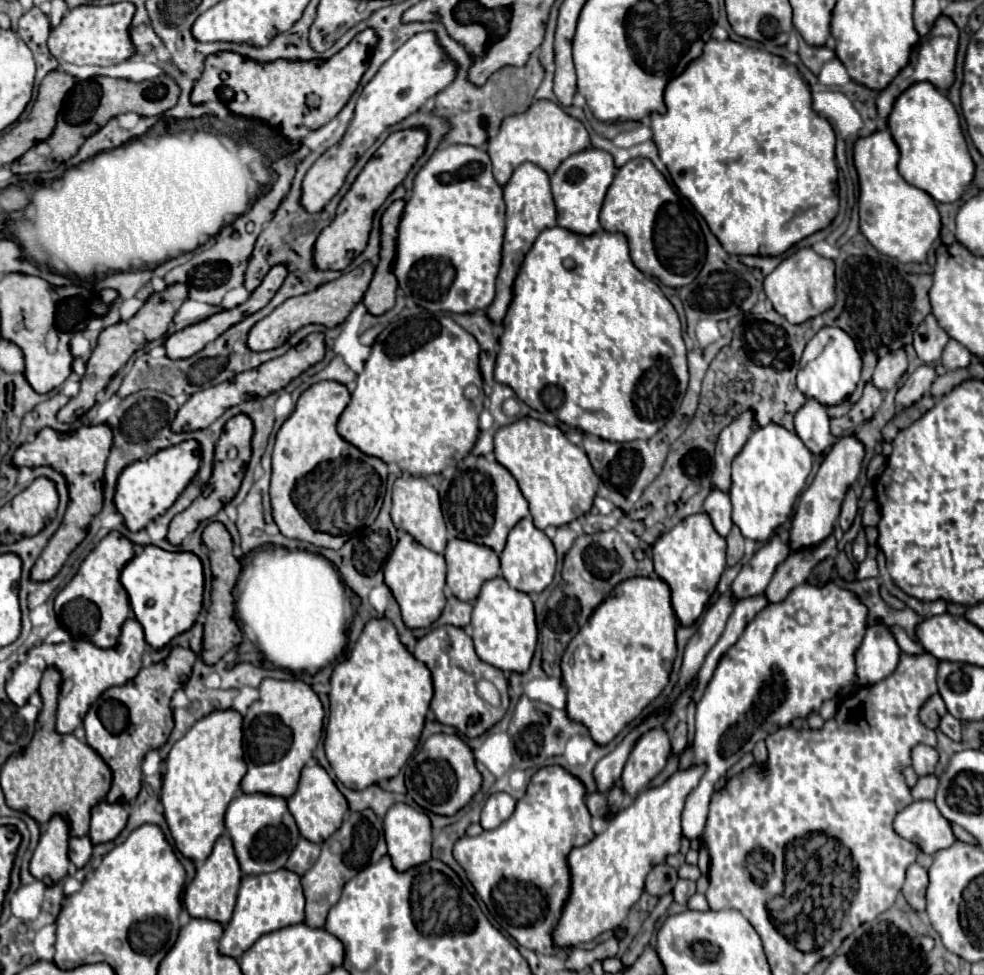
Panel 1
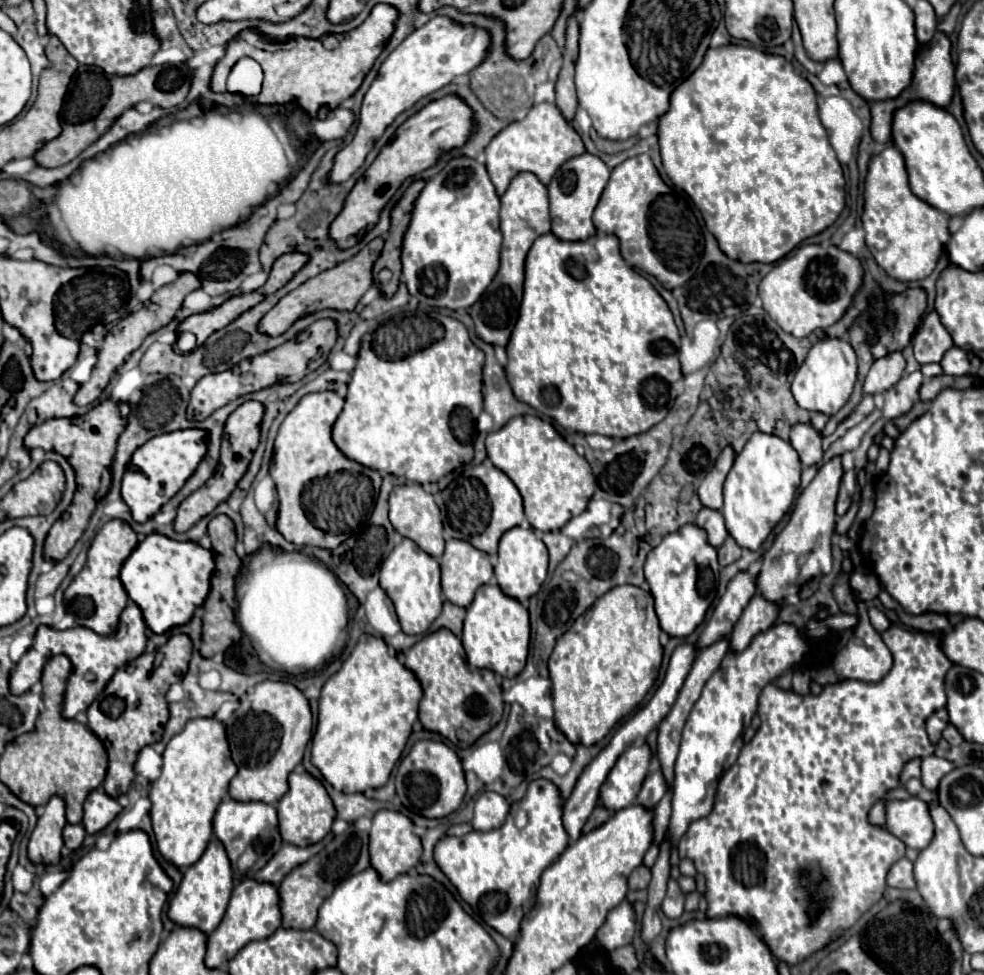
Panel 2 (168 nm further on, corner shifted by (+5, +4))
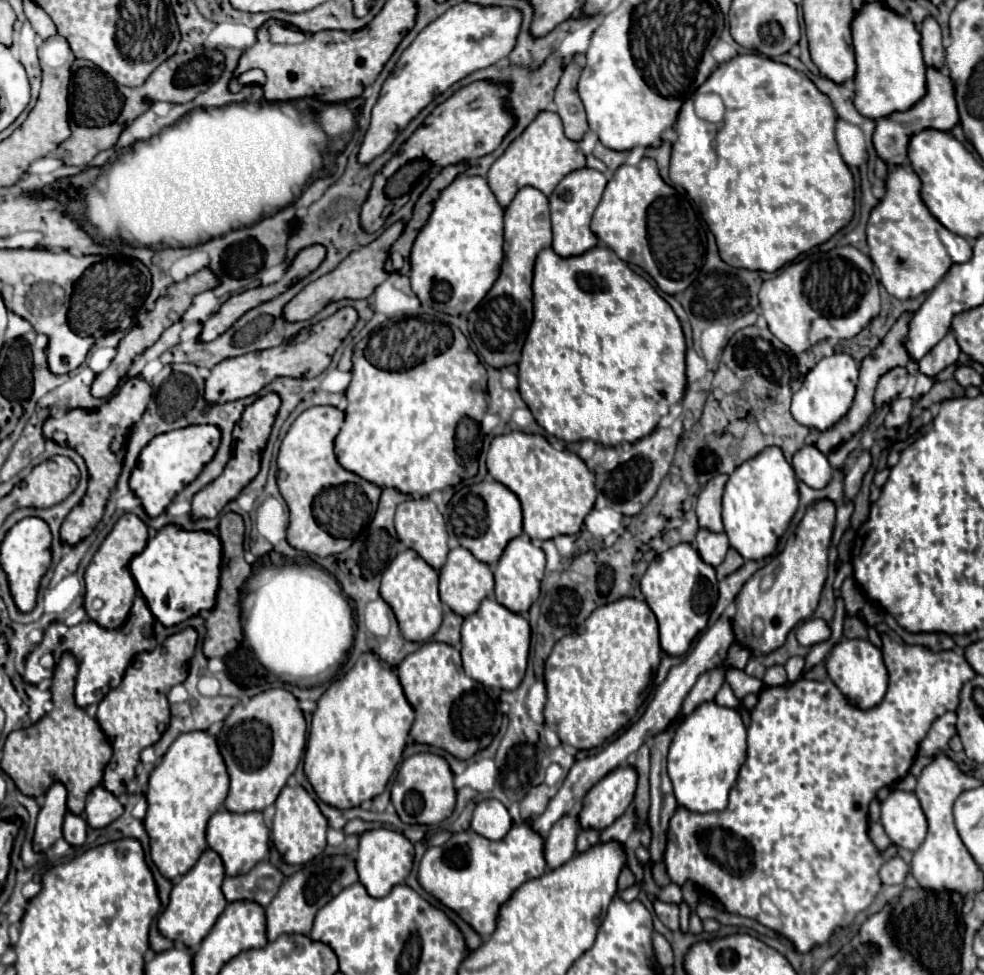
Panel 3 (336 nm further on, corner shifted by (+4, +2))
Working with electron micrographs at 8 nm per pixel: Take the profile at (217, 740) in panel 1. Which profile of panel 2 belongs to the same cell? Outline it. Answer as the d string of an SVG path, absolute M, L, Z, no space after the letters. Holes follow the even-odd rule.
M197 717L191 719L181 733L177 733L163 751L163 767L159 779L153 781L149 799L153 803L151 807L151 821L153 831L157 839L159 853L179 869L185 869L193 865L205 851L211 835L213 835L213 815L217 811L217 805L227 797L229 781L235 777L237 765L231 759L229 743L227 743L227 731L225 725L215 717Z

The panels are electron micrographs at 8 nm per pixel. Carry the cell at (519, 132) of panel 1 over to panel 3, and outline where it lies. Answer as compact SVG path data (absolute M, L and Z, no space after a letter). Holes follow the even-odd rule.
M544 111L530 123L530 127L518 139L512 141L504 155L494 161L494 165L488 171L488 185L496 195L498 203L506 209L514 195L518 193L518 189L530 185L542 191L544 195L550 195L554 187L562 181L562 177L582 167L586 167L586 157L580 145L564 135L562 121L556 113Z

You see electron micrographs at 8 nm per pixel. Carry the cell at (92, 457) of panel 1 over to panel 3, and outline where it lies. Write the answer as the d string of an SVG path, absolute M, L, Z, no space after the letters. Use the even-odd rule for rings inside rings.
M130 377L122 385L122 389L110 401L106 401L102 407L90 409L90 411L72 409L64 417L60 417L60 419L50 417L44 423L44 435L48 439L58 429L66 433L66 437L68 437L66 445L76 449L84 457L84 461L88 465L88 473L90 473L86 495L68 513L68 517L66 517L62 529L60 529L60 535L62 535L64 543L70 543L70 545L80 543L100 523L100 519L104 515L106 501L108 501L108 497L110 497L110 493L112 493L112 489L118 481L118 475L122 471L122 459L124 459L124 453L126 453L126 441L128 441L128 435L130 435L130 429L142 417L150 399L152 399L152 385L148 381L144 381L142 377Z

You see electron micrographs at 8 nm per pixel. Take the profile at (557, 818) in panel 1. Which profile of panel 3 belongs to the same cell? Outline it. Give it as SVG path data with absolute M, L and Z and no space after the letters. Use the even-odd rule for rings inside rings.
M514 823L502 841L488 841L474 831L452 833L444 845L426 849L418 867L418 883L428 895L456 911L462 921L486 939L494 931L502 901L528 879L536 879L544 873L546 859L542 857L542 845L544 839L524 823Z

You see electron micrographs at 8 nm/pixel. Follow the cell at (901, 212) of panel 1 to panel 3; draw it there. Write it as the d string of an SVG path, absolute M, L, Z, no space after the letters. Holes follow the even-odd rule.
M892 167L886 185L886 195L870 213L866 239L880 283L892 297L904 301L932 291L954 265L954 261L968 261L968 241L950 233L928 211L920 197L920 179L912 169Z

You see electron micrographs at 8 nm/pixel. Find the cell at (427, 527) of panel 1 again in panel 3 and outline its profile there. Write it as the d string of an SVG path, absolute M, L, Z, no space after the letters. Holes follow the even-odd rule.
M410 499L398 505L396 509L396 533L398 539L408 547L414 549L430 567L440 571L448 557L448 533L442 513L436 509L436 505L430 499Z

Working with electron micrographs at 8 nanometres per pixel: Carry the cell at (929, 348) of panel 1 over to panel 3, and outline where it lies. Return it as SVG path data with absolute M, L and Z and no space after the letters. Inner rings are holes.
M948 333L922 361L920 361L920 373L928 375L928 377L936 377L940 371L944 371L946 367L950 367L952 363L956 363L960 355L960 347L954 339L954 333Z

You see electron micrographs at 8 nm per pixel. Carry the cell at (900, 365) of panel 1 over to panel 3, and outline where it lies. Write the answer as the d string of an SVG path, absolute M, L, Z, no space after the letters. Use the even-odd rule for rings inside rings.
M904 367L892 369L890 373L882 375L878 389L876 389L876 395L874 395L874 405L882 407L882 405L890 403L894 397L900 395L900 391L904 389L906 383L908 383L908 371Z

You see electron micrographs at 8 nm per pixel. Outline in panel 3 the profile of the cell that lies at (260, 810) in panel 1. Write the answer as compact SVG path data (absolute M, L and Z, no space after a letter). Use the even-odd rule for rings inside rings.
M220 809L212 815L206 827L206 841L208 847L214 849L226 869L226 875L234 877L238 873L248 873L256 863L260 863L268 855L268 841L270 841L270 829L264 823L262 813L230 813L226 809Z

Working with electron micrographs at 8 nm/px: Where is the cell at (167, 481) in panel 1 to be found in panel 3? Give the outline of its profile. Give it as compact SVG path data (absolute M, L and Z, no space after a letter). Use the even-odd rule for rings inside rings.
M188 425L184 429L168 431L154 437L140 453L136 469L130 477L130 489L140 497L148 517L158 517L170 501L188 483L192 483L202 467L212 461L220 445L220 429L216 425Z

